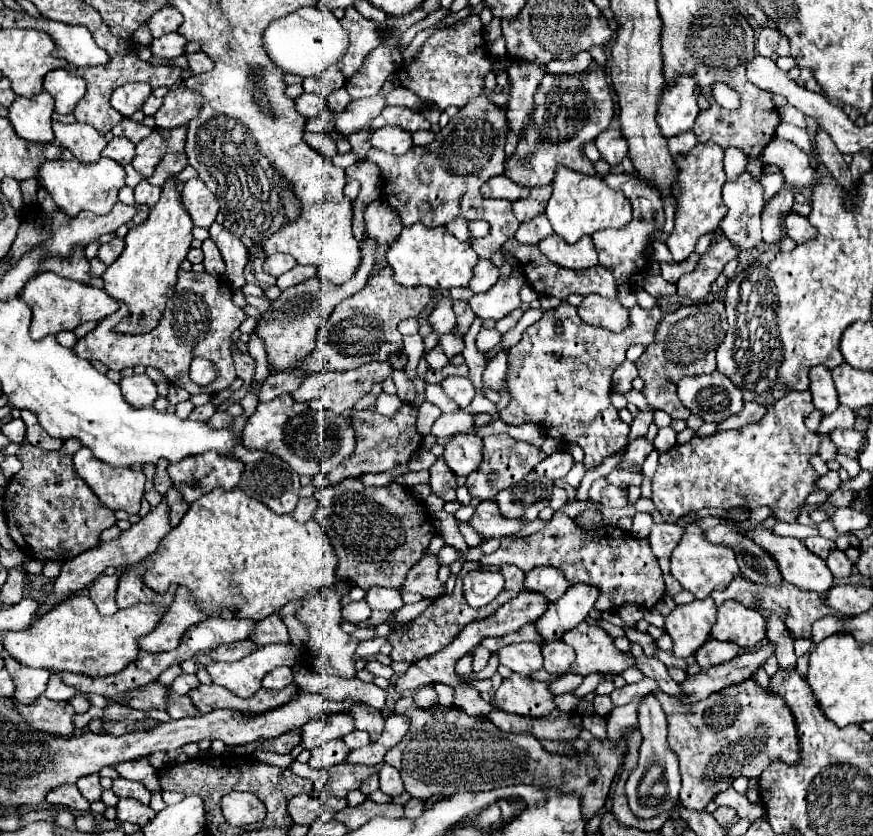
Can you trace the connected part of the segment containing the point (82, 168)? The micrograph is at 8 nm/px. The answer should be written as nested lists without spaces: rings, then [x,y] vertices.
[[[99,159],[97,163],[83,165],[79,161],[45,161],[39,167],[39,179],[45,191],[53,197],[59,209],[63,209],[69,217],[77,217],[79,211],[107,213],[113,203],[117,203],[117,191],[125,185],[125,171],[119,163],[111,159]]]

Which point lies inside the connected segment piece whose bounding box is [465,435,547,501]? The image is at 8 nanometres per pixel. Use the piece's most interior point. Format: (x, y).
(506, 461)

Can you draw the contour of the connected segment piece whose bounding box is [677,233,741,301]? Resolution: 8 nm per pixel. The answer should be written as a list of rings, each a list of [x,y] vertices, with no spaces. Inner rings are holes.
[[[719,233],[709,249],[701,255],[697,267],[693,273],[683,275],[677,281],[677,293],[683,297],[689,297],[693,301],[703,299],[709,293],[711,283],[721,275],[723,267],[735,259],[741,253],[741,249],[735,249],[735,245],[731,245],[731,239],[727,239],[723,233]]]

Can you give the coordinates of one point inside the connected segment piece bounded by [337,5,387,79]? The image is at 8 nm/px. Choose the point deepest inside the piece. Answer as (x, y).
(364, 34)

